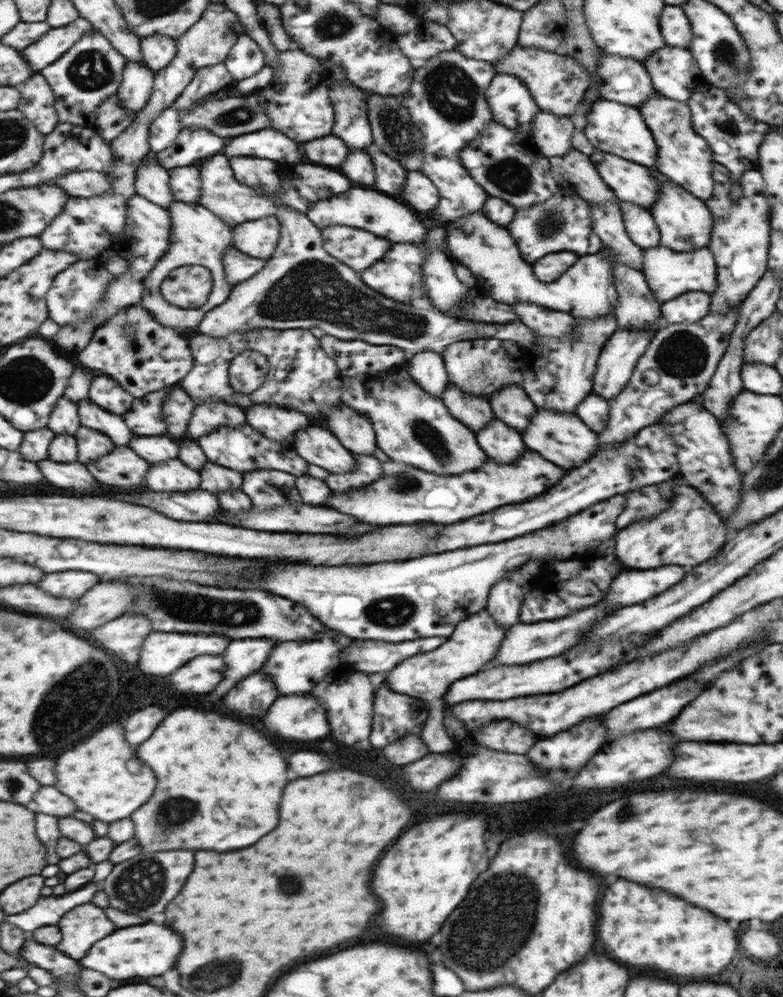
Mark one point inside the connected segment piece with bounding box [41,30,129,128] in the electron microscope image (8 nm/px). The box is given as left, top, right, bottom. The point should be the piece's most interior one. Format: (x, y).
(91, 71)

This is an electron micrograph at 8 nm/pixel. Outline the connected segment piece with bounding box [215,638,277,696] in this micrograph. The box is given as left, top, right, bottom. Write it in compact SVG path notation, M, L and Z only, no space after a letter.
M269 638L233 639L224 654L225 660L227 660L225 680L219 684L215 694L219 694L219 696L227 694L239 680L243 680L245 676L263 668L263 662L269 660L273 646L277 646L277 642L273 642Z

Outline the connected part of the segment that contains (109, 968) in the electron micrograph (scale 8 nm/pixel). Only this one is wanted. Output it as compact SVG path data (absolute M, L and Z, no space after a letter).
M145 924L145 926L131 926L121 928L113 932L109 938L103 938L93 946L93 950L82 958L80 963L85 968L93 968L103 972L113 980L129 980L129 978L149 978L165 974L169 968L173 968L183 952L183 936L173 932L171 928L163 924Z

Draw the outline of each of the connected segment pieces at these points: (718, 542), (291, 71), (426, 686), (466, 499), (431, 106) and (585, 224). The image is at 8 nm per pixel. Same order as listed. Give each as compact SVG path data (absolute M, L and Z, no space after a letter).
M679 478L672 486L672 497L664 511L615 532L614 554L619 562L631 570L651 570L664 565L689 568L715 558L728 538L728 530L717 510L695 487Z
M289 49L280 54L281 68L275 69L275 78L267 87L267 115L275 131L305 144L317 138L333 135L335 106L325 88L320 62L301 49Z
M481 610L481 614L472 614L465 618L460 618L459 624L456 626L457 630L453 630L453 638L451 635L446 638L446 641L435 648L433 652L427 654L419 654L415 658L407 658L401 664L398 664L389 672L389 678L385 682L389 682L389 688L393 692L407 694L420 699L421 701L430 702L433 706L433 726L425 724L423 732L421 732L421 740L428 746L429 753L453 753L454 742L447 736L443 726L441 726L441 698L447 692L449 684L475 674L477 670L481 670L487 662L491 662L491 658L495 656L495 652L499 650L499 644L503 640L505 628L501 628L499 624L495 624L493 618L489 618L487 612Z
M533 450L521 453L519 458L511 464L499 464L493 459L485 459L481 470L475 470L473 474L436 475L426 470L419 470L402 462L389 459L382 462L384 473L377 482L357 490L351 490L349 494L335 494L329 498L327 506L341 510L345 514L355 516L361 522L371 524L411 524L411 522L439 522L439 524L453 524L459 520L467 520L475 514L491 512L497 506L513 504L519 500L535 498L537 494L545 492L552 487L561 476L563 470L559 466L553 466L552 462L543 458Z
M457 50L443 51L419 66L408 92L397 96L401 107L409 111L411 122L421 131L420 172L436 186L439 200L433 214L442 226L481 211L487 201L489 194L465 170L458 152L473 138L479 138L485 132L484 126L493 121L487 90L495 76L492 63L469 58Z
M565 189L553 195L547 202L529 208L517 209L507 229L521 246L521 258L532 263L549 253L574 252L578 256L596 254L603 243L592 229L592 210L585 199Z

